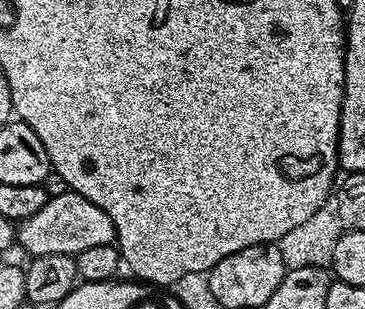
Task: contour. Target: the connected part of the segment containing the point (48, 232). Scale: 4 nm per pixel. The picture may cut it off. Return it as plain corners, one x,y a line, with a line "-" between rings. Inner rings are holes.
67,191
62,193
62,197
49,197
46,205
34,213
34,217
26,217
16,228
16,243
24,251
29,251
29,256
45,255
46,253
62,253
75,257
78,253
83,253
85,249
90,249
94,245
110,245
116,241
116,230
114,221
106,213
106,209
98,209
94,201
86,201
77,191

